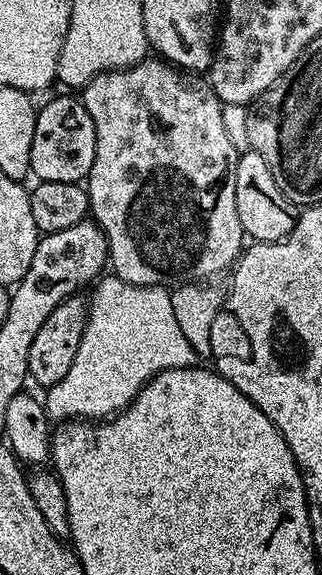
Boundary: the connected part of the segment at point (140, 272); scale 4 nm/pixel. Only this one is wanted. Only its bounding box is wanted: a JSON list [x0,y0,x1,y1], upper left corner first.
[82,56,246,288]

